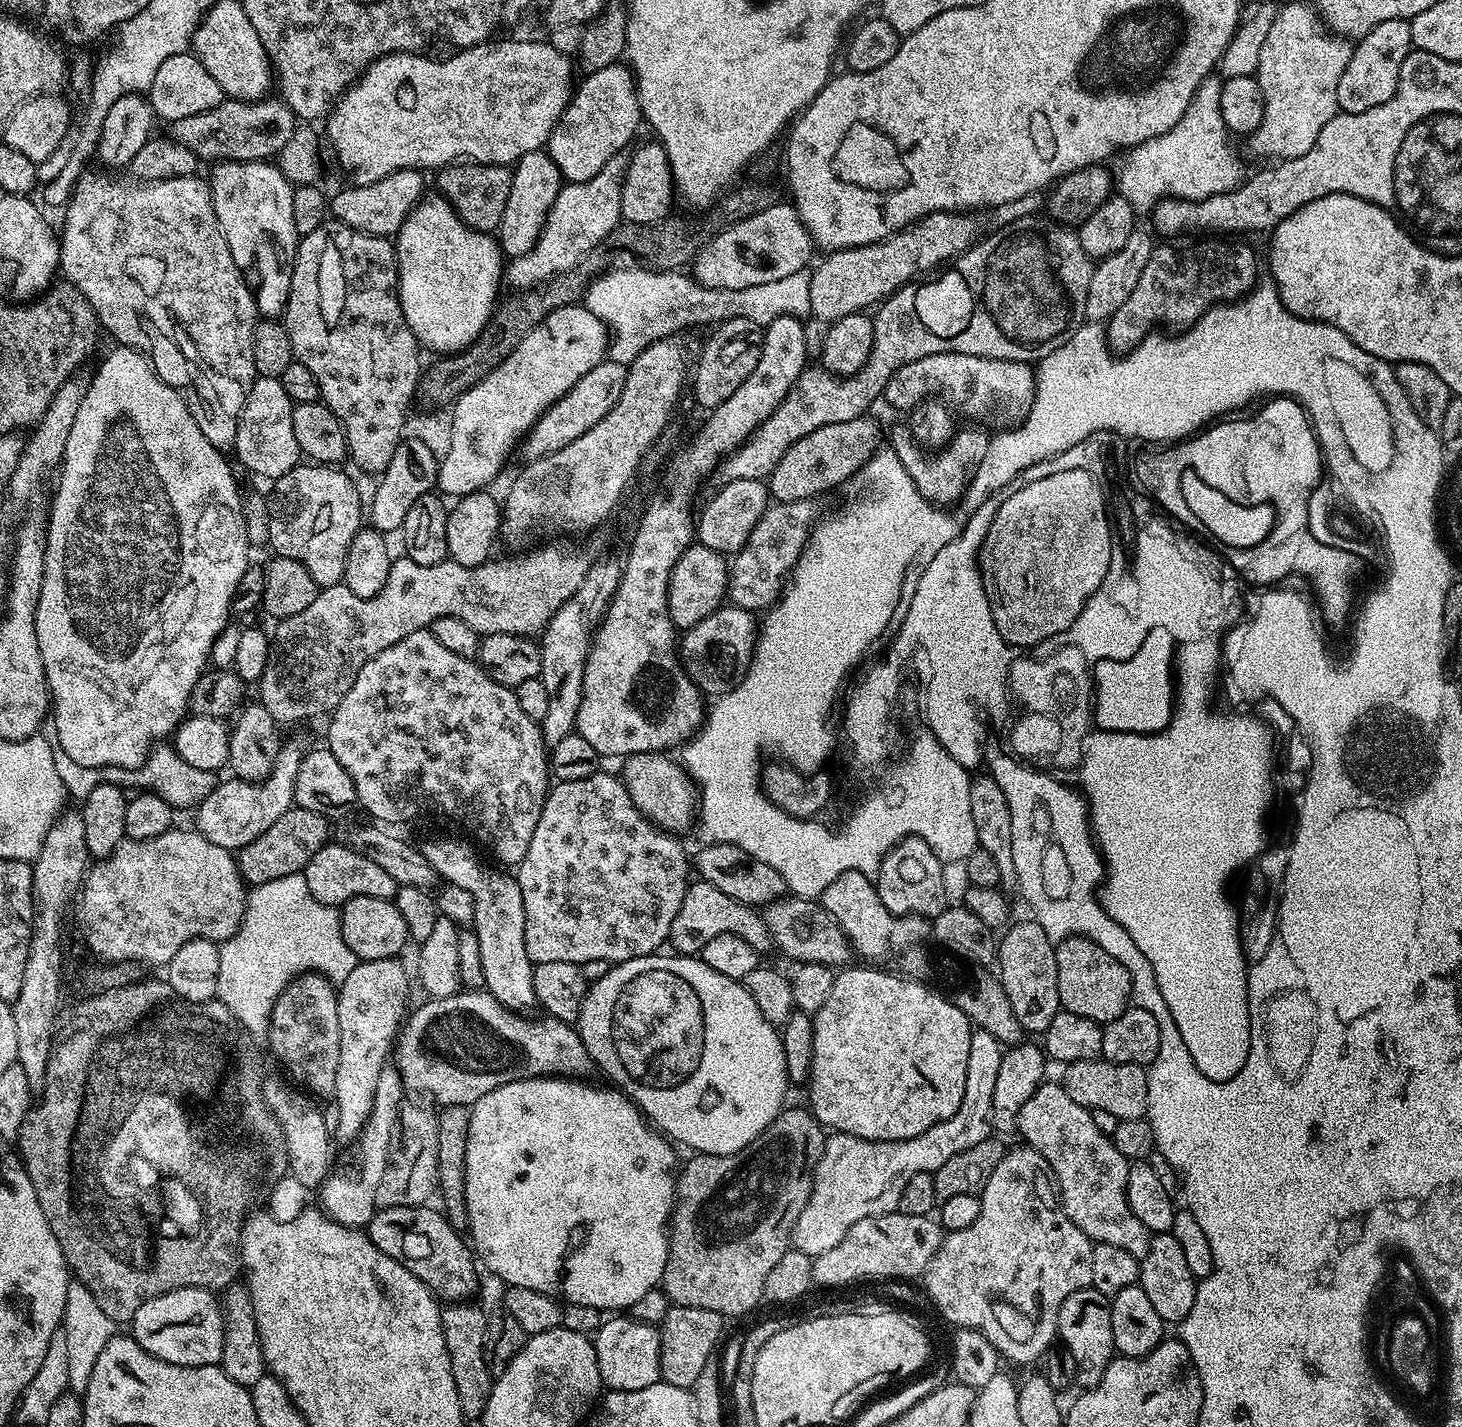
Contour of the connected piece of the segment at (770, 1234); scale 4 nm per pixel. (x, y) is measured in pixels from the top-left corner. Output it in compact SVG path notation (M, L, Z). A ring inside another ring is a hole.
M788 1106L770 1122L758 1146L747 1153L749 1164L745 1168L739 1155L696 1154L685 1168L683 1165L676 1181L666 1270L659 1283L661 1289L670 1290L670 1300L675 1307L714 1310L720 1316L731 1318L744 1316L762 1304L766 1274L774 1270L782 1254L790 1251L792 1227L812 1193L812 1173L825 1139L825 1129L807 1107Z

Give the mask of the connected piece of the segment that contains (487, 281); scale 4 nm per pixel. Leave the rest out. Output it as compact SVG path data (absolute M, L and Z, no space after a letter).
M429 195L420 202L418 212L424 217L421 220L405 221L394 237L396 275L399 291L409 292L413 302L416 303L405 303L403 309L406 322L416 336L417 342L427 351L429 348L432 352L440 352L436 354L455 354L469 348L492 317L498 304L496 291L499 290L500 284L502 288L502 269L506 260L499 243L489 233L469 228L443 195L435 195L432 197Z

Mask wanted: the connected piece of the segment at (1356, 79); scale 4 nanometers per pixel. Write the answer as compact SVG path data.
M1387 20L1378 26L1367 29L1363 34L1365 36L1361 38L1360 45L1358 43L1355 45L1352 58L1346 66L1346 70L1342 72L1342 78L1338 78L1336 107L1340 112L1362 114L1366 110L1374 110L1376 106L1390 102L1398 90L1401 76L1405 73L1403 63L1406 62L1409 52L1413 51L1410 23L1407 20Z

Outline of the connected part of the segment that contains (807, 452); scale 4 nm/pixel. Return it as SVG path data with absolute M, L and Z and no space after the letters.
M863 415L850 422L834 422L830 426L812 428L806 438L791 444L786 454L782 454L778 466L774 466L771 476L767 477L771 499L781 504L812 500L816 494L846 483L855 472L857 475L881 447L880 428L868 419L867 415Z

